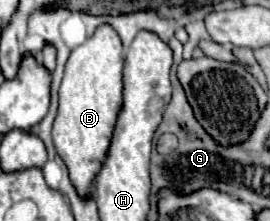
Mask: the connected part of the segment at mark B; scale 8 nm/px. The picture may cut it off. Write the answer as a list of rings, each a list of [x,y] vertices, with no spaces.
[[[99,26],[95,34],[85,44],[77,46],[67,60],[65,76],[59,88],[59,110],[53,122],[53,142],[59,156],[65,160],[71,182],[77,186],[79,194],[87,194],[93,188],[93,178],[97,176],[101,162],[109,150],[111,132],[113,132],[113,124],[115,124],[115,118],[121,106],[121,94],[123,94],[121,72],[123,72],[123,46],[121,46],[121,40],[117,38],[117,32],[111,26]]]

